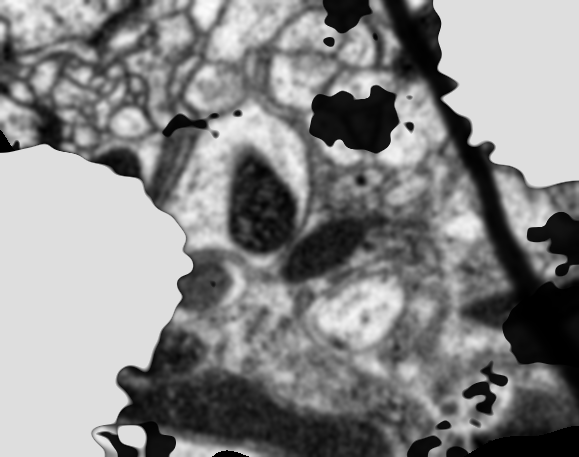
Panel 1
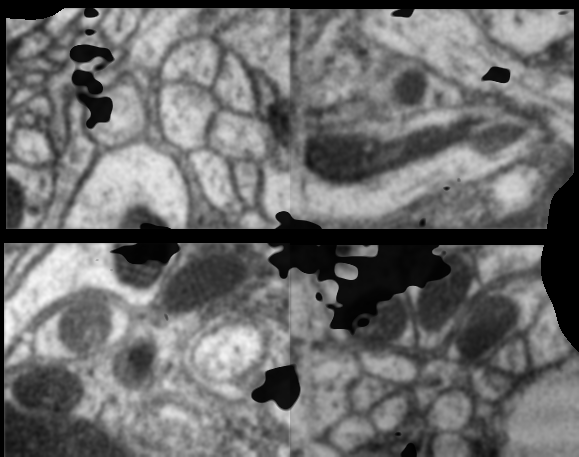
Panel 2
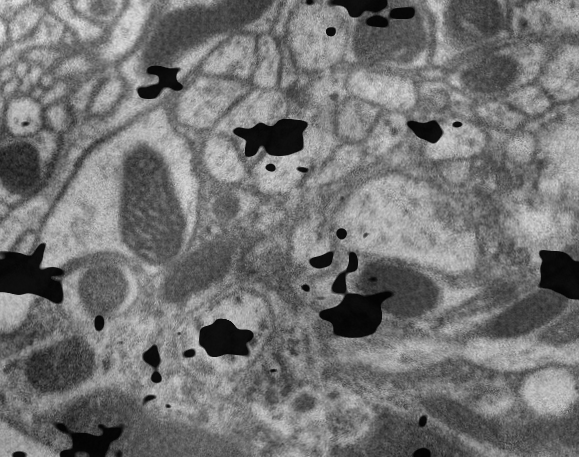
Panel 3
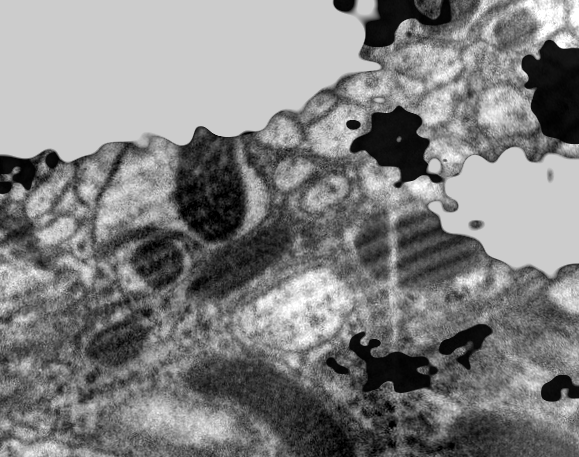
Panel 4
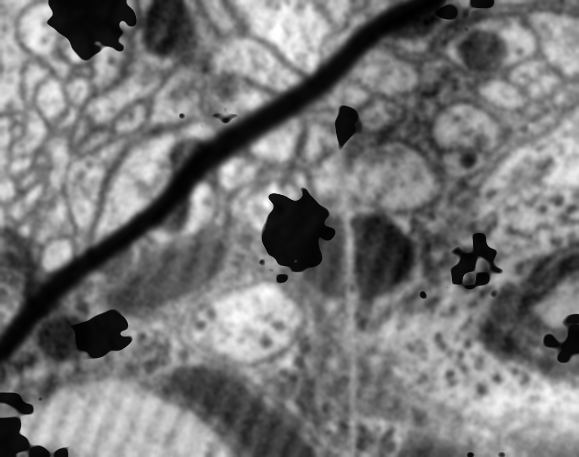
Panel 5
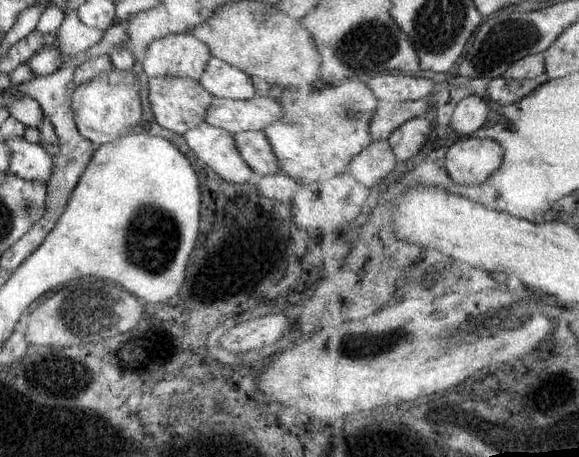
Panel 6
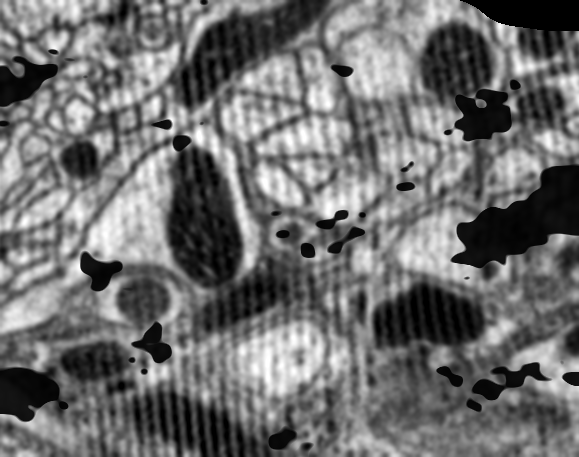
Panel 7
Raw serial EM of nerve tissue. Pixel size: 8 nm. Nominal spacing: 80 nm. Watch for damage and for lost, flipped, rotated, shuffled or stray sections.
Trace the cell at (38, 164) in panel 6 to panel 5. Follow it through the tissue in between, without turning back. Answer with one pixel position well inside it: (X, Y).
(49, 100)

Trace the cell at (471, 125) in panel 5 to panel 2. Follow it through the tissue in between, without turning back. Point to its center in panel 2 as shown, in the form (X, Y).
(453, 412)

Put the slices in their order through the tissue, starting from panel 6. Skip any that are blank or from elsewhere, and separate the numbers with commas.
6, 2, 1, 3, 7, 4, 5

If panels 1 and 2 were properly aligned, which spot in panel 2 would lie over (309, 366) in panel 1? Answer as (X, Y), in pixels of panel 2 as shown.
(176, 403)

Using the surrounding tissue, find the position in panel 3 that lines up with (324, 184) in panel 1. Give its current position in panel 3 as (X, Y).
(210, 203)

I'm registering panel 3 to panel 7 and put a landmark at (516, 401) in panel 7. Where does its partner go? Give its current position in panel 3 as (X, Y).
(468, 364)

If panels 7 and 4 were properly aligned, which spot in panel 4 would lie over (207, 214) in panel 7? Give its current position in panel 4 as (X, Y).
(216, 177)

